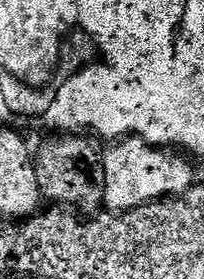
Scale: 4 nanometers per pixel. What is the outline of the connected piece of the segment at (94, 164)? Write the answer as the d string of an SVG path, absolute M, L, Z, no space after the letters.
M54 136L51 142L43 144L39 154L37 151L34 171L38 181L38 193L45 201L47 198L50 204L57 204L62 208L73 208L78 212L83 212L82 210L94 212L103 205L104 158L102 154L98 155L97 144L99 143L89 142L89 140L94 141L86 136Z

